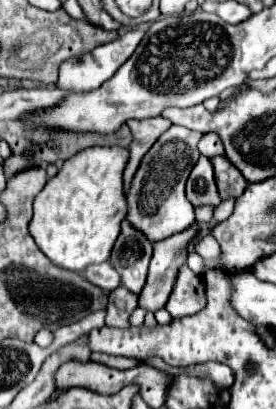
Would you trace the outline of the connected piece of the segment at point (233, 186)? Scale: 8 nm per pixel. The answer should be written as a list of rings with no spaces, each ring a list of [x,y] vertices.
[[[225,156],[211,158],[211,164],[215,168],[215,180],[217,180],[219,194],[223,198],[239,198],[247,188],[247,182],[241,176],[241,172]]]

